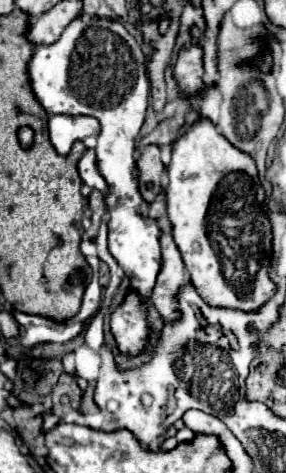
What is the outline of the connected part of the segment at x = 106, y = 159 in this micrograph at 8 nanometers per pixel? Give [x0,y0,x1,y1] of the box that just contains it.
[28,17,160,355]

